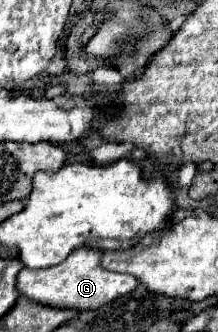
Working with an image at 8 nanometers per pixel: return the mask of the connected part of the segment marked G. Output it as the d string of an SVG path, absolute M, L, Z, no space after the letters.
M79 248L67 256L63 264L57 264L55 268L47 270L21 270L17 274L17 292L19 296L25 296L29 300L35 300L43 306L51 308L69 308L69 310L97 310L103 304L115 300L117 296L129 294L139 282L129 274L117 274L109 272L99 266L101 252L93 248Z

